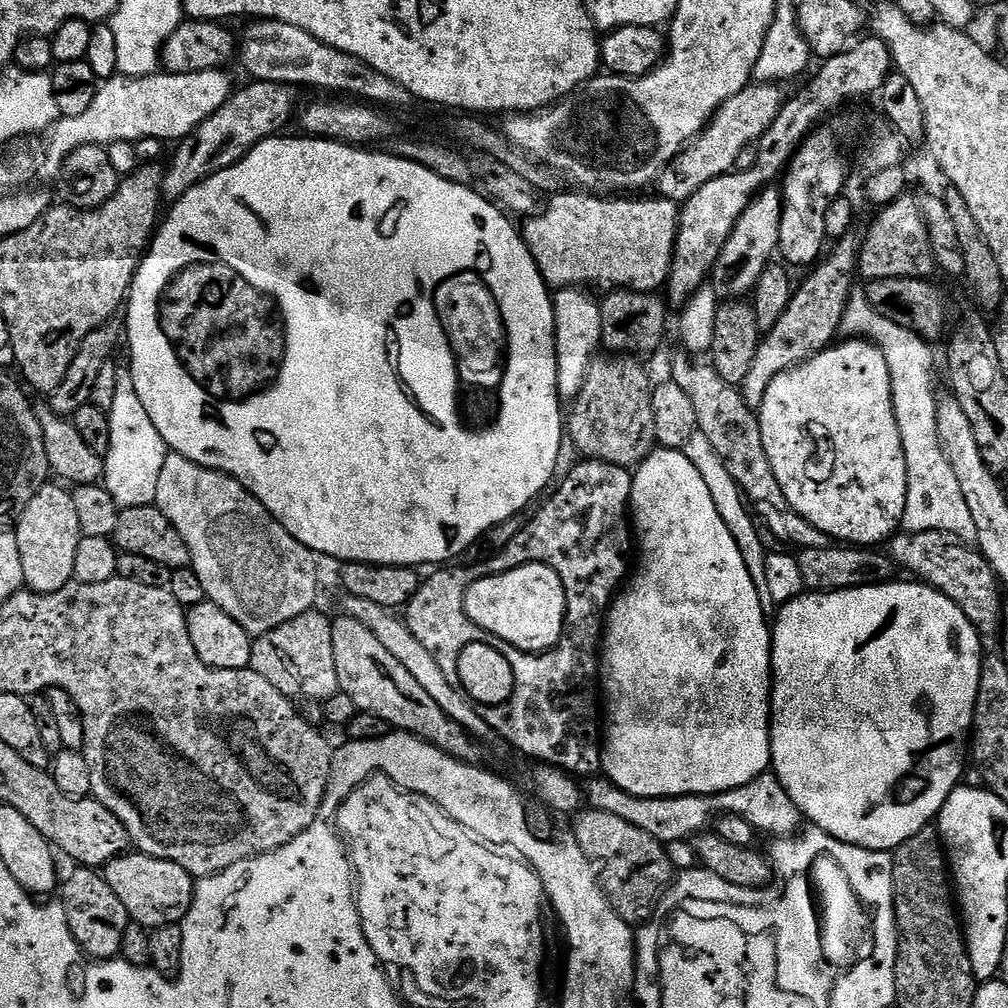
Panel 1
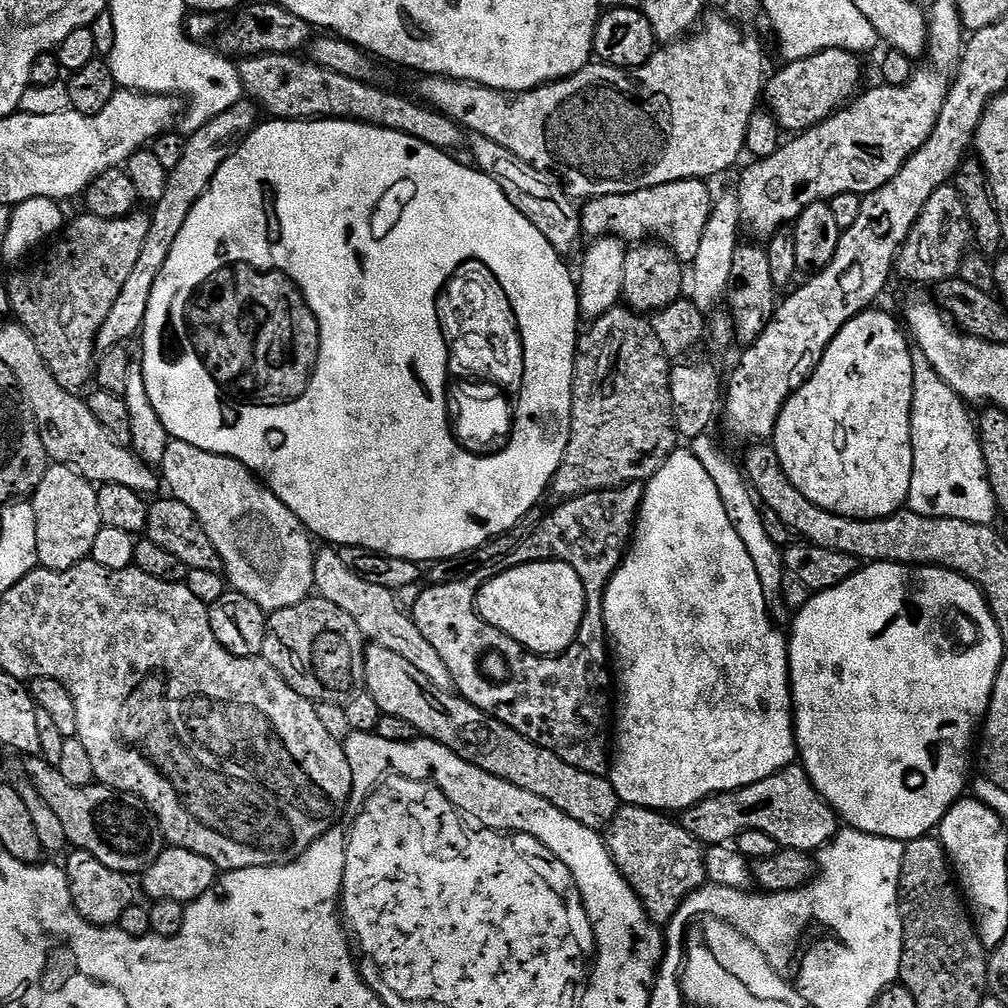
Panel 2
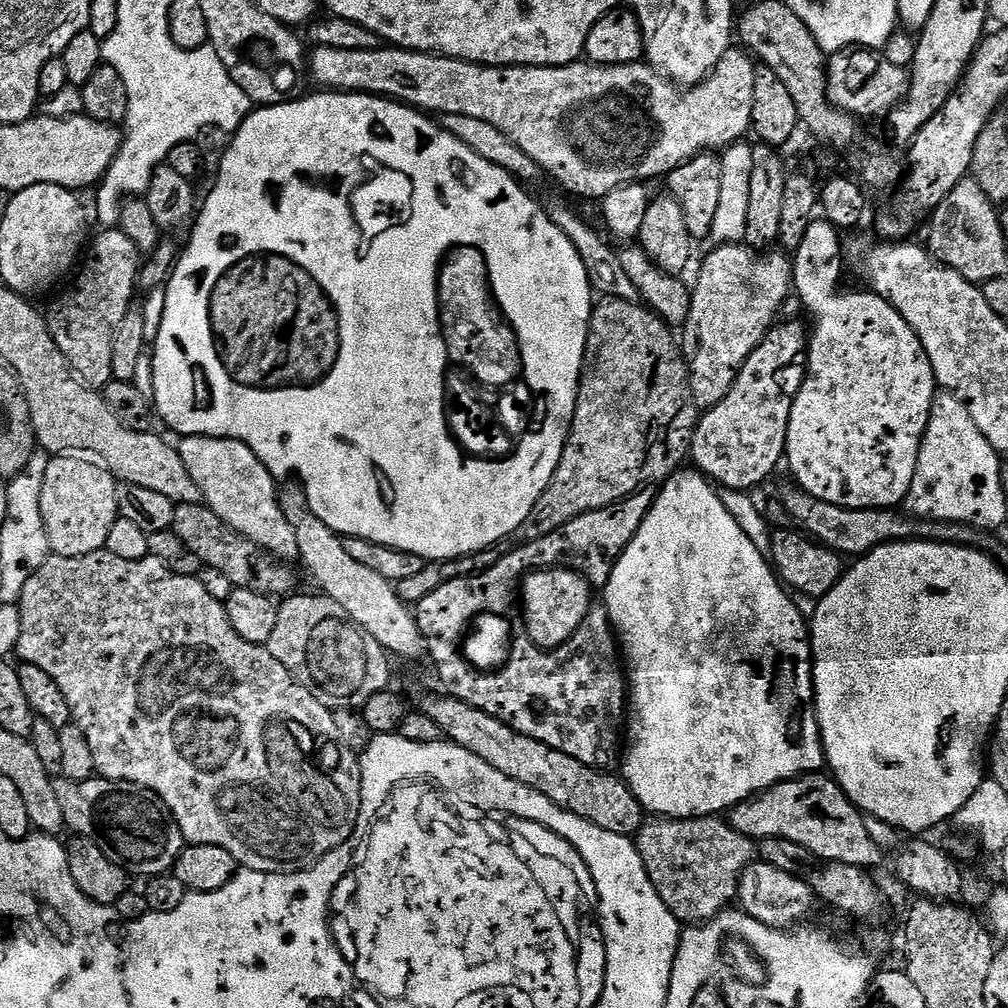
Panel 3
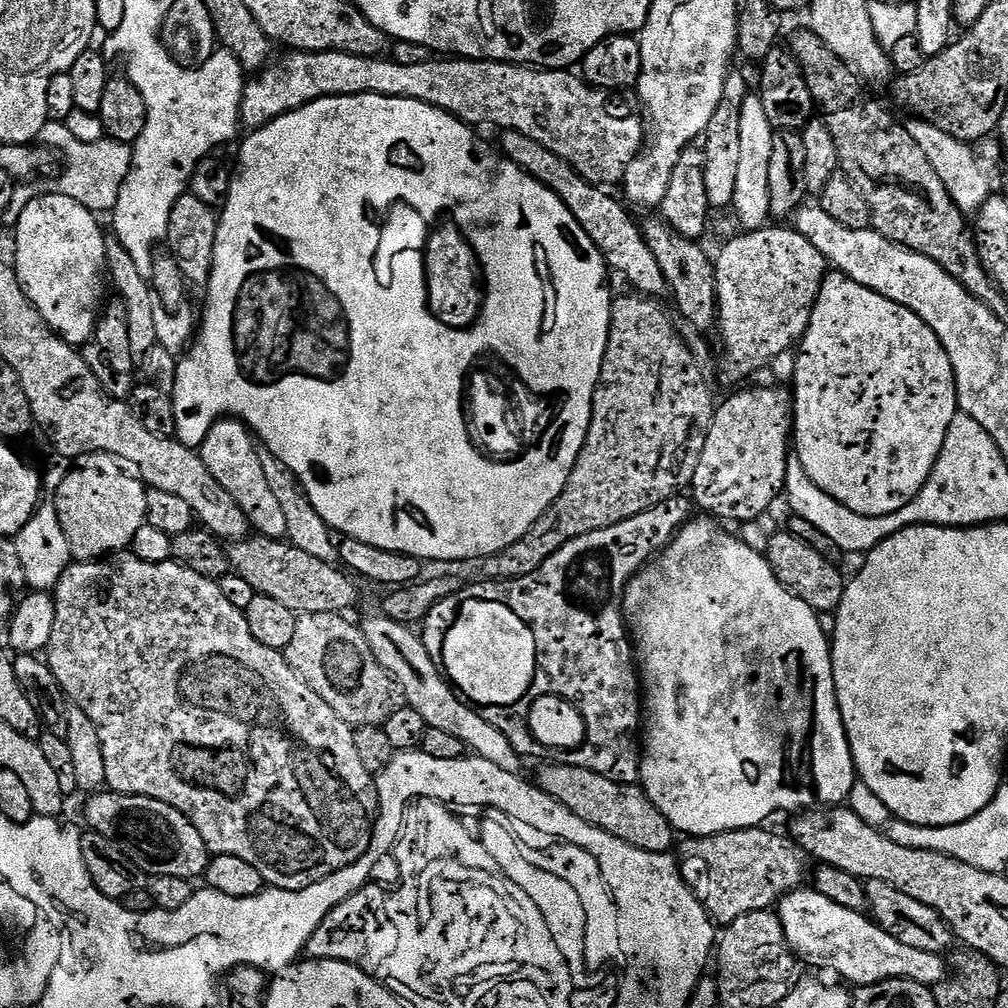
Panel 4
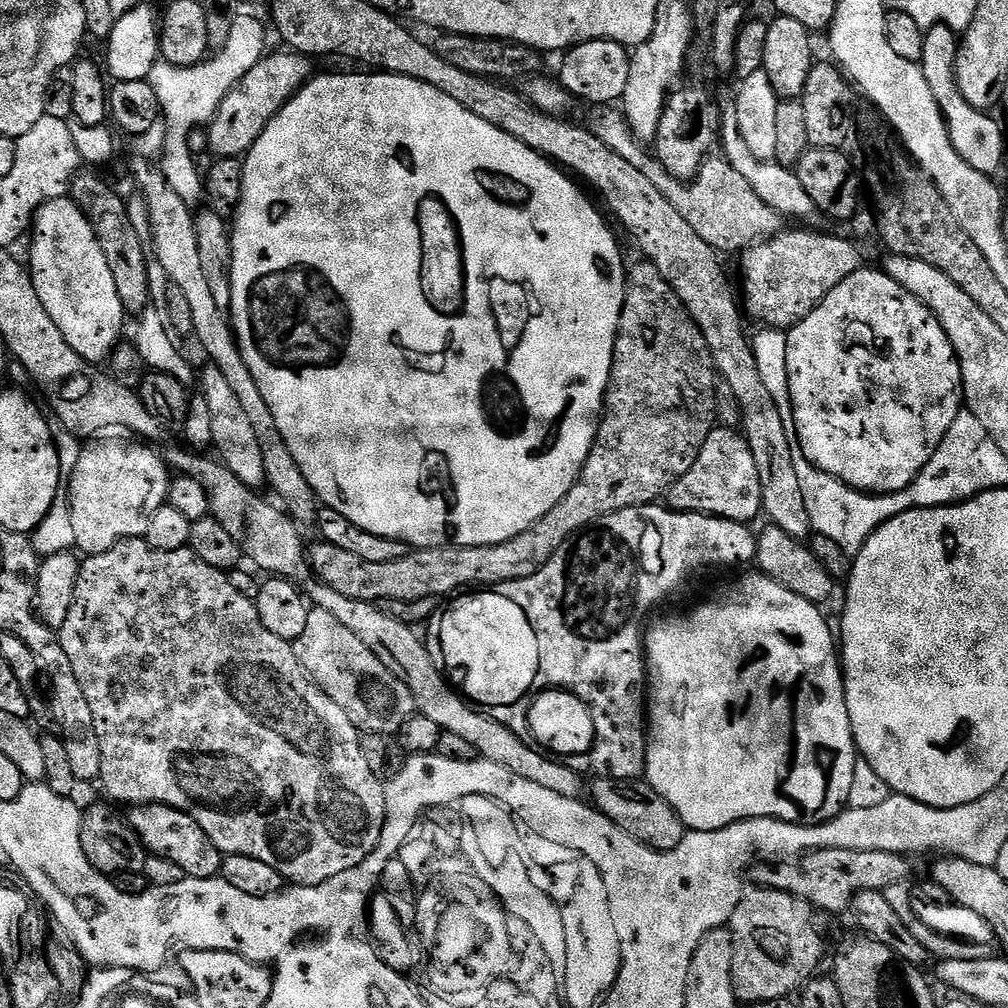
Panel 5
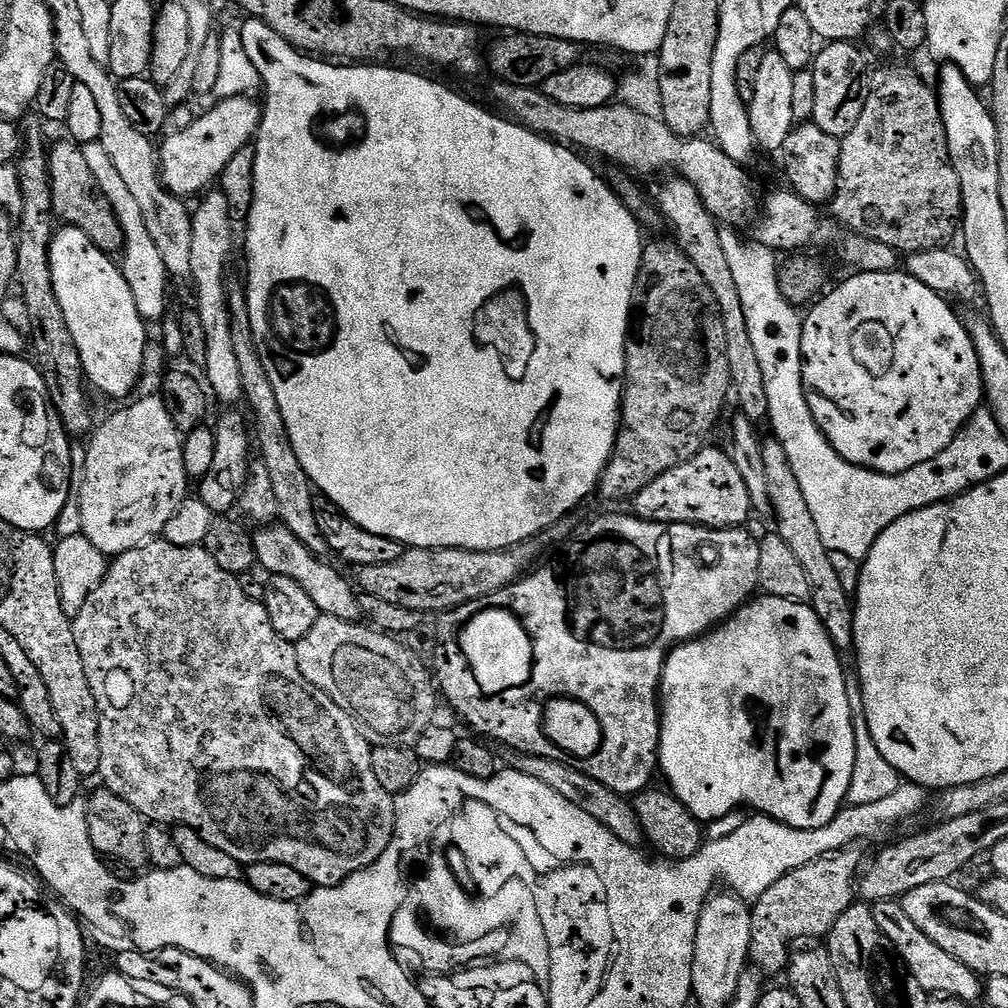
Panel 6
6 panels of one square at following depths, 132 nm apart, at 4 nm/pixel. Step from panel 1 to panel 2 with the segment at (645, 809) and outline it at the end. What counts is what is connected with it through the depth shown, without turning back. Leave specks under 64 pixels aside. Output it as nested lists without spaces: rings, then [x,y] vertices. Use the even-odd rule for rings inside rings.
[[[799,762],[786,765],[780,772],[770,774],[770,778],[762,778],[762,782],[754,782],[736,792],[718,792],[715,796],[708,796],[698,801],[694,806],[685,808],[679,813],[678,823],[705,846],[735,841],[746,830],[762,830],[770,834],[770,838],[774,838],[774,842],[780,848],[793,848],[809,854],[815,854],[827,846],[842,828],[836,811],[821,798],[814,782],[810,782],[804,765]]]

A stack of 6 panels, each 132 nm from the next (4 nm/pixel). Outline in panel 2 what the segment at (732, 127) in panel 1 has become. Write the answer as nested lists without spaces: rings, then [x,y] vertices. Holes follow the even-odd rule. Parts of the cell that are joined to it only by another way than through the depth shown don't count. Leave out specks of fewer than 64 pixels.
[[[846,48],[822,50],[810,58],[789,60],[776,73],[767,77],[762,89],[762,100],[767,111],[775,116],[781,129],[788,134],[799,134],[820,124],[840,111],[861,91],[861,57]]]

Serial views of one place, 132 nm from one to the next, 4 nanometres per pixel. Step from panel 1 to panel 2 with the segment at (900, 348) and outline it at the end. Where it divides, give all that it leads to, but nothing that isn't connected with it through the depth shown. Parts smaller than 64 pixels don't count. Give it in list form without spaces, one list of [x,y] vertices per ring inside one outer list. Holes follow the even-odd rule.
[[[918,350],[913,351],[914,362],[914,398],[912,399],[912,453],[914,470],[910,478],[910,494],[907,507],[913,512],[930,518],[958,518],[962,522],[975,524],[997,523],[998,509],[992,487],[988,481],[986,462],[982,458],[982,446],[977,421],[971,416],[969,405],[957,394],[930,366],[930,362]]]

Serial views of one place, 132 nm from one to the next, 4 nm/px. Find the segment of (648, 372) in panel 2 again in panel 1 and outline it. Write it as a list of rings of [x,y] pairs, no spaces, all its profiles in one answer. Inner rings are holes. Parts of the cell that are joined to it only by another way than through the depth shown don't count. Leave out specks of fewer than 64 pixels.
[[[600,354],[592,361],[582,390],[571,401],[566,436],[584,458],[609,460],[623,468],[639,466],[657,447],[654,430],[654,380],[632,354]]]

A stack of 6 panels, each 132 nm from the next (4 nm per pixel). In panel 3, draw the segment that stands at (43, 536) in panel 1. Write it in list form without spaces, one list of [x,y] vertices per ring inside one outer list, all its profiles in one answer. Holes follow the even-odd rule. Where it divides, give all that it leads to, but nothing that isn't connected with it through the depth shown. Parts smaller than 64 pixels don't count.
[[[56,454],[46,466],[46,474],[42,482],[42,522],[46,526],[46,538],[51,555],[78,558],[86,554],[94,554],[104,548],[106,538],[110,534],[110,526],[118,519],[118,498],[116,490],[118,481],[103,463],[80,454]]]

